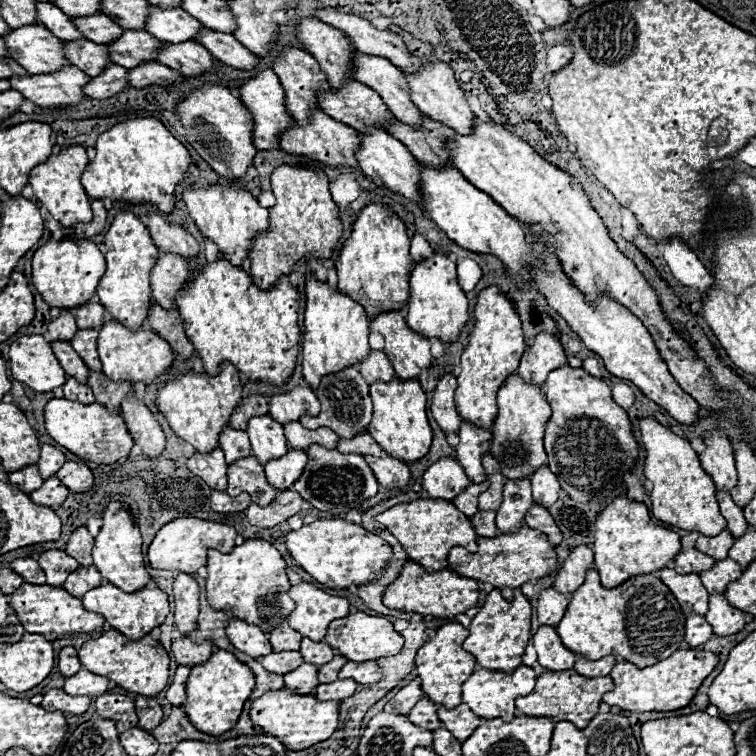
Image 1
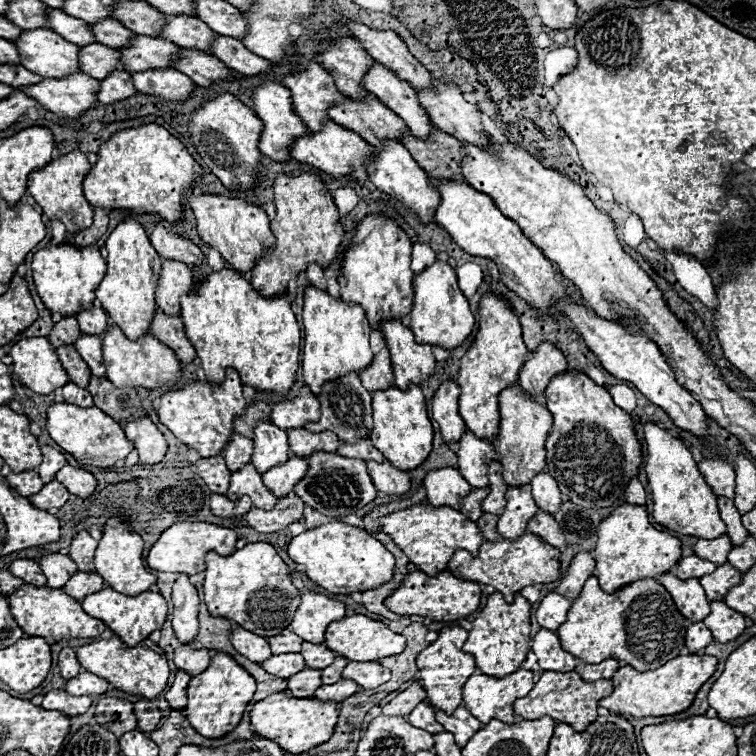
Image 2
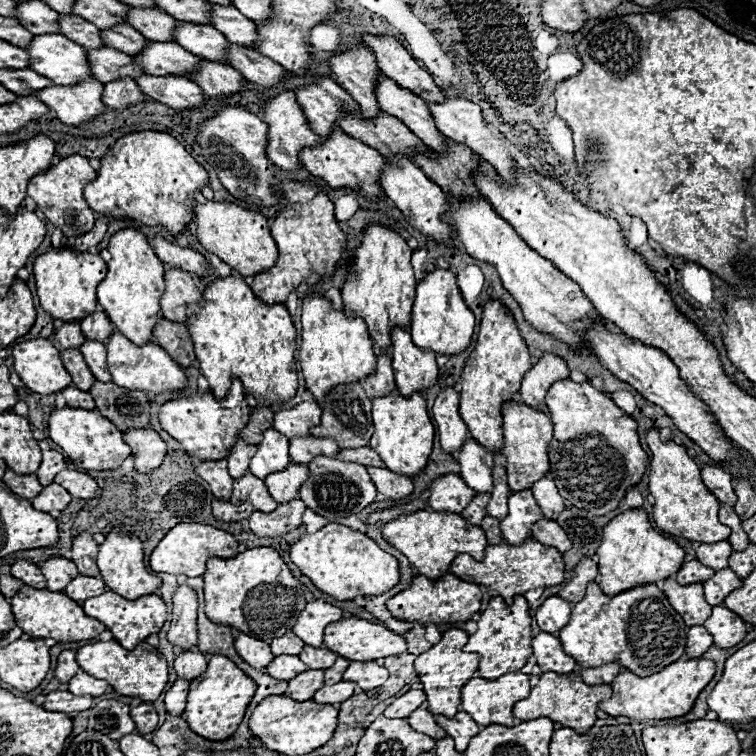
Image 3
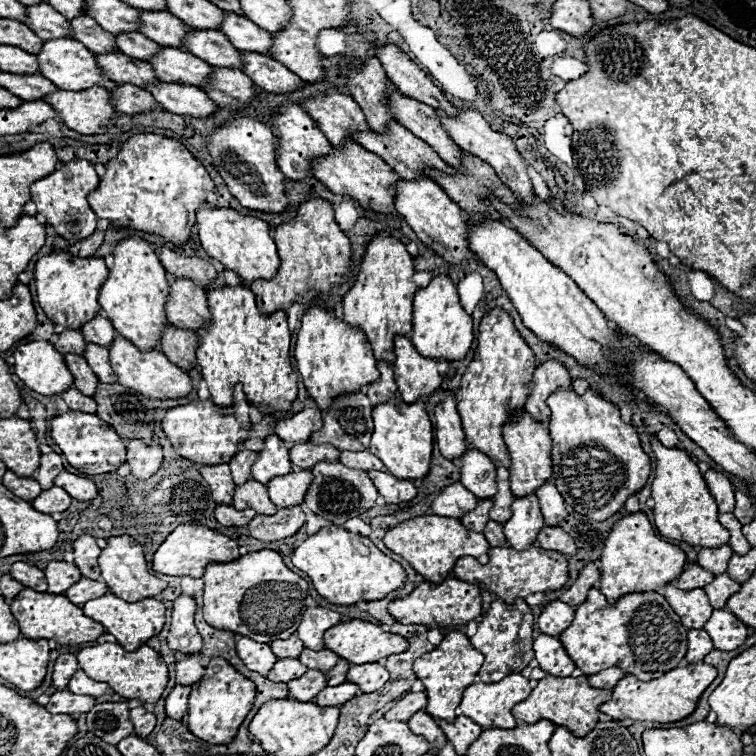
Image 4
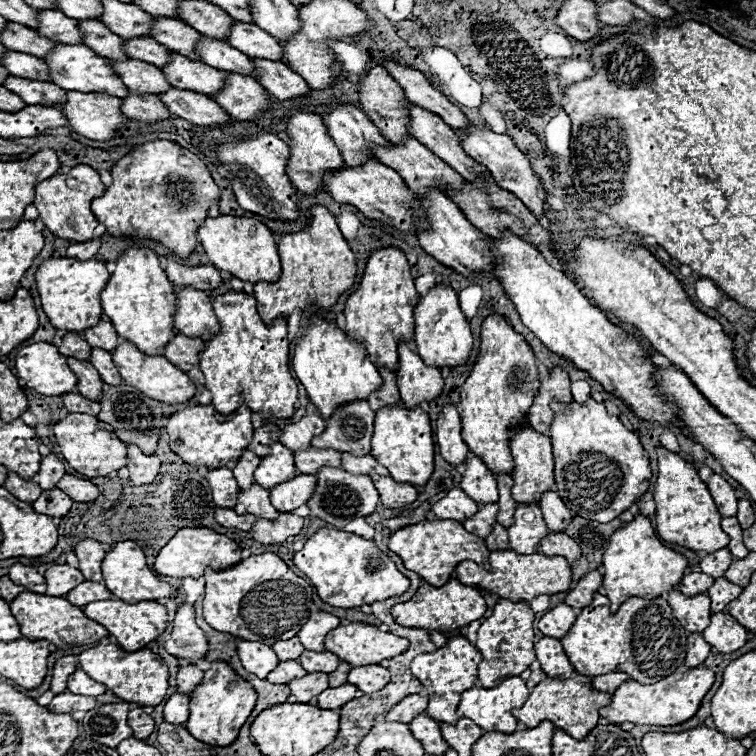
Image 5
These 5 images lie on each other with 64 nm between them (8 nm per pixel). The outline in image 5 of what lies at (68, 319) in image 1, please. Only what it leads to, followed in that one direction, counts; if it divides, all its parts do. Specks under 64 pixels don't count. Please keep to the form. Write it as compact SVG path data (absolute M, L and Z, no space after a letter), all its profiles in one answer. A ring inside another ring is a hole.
M66 332L66 336L62 338L62 346L60 346L58 350L60 350L60 354L64 354L66 358L90 360L90 346L88 346L86 340L82 338L82 334L76 334L76 332Z

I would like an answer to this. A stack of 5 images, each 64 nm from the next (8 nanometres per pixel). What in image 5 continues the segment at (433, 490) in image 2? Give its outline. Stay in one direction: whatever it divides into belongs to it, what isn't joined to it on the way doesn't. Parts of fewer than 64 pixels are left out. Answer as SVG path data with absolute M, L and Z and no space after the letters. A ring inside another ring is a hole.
M454 488L448 492L446 498L442 498L440 502L436 502L432 506L432 512L436 514L436 518L446 518L446 520L466 520L466 516L472 516L474 512L478 512L478 504L468 498L464 494L462 488Z

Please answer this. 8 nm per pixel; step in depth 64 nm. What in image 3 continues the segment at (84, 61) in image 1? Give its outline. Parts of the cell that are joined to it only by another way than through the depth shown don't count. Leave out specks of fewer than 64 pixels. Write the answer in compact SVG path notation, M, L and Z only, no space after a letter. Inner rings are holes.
M114 48L88 50L88 60L94 78L100 80L102 84L106 84L106 80L118 80L118 76L130 76L136 80L138 76L146 74L142 66L132 62L132 56Z

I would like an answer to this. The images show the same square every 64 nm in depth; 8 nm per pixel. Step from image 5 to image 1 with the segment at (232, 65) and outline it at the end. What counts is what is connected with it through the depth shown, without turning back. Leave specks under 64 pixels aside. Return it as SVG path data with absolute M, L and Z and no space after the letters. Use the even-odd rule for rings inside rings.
M150 6L150 18L146 30L152 36L158 36L158 40L178 44L178 42L198 42L198 32L202 24L194 20L188 12L182 8L172 8L172 10L160 10Z

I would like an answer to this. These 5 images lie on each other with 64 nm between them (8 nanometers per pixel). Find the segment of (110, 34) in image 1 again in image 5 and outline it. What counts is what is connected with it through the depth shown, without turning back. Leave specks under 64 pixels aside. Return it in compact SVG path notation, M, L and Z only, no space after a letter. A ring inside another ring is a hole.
M134 38L134 40L126 40L124 44L126 54L130 58L138 58L138 60L146 60L148 64L154 64L158 68L164 68L166 62L170 62L170 50L162 44L158 44L152 38Z

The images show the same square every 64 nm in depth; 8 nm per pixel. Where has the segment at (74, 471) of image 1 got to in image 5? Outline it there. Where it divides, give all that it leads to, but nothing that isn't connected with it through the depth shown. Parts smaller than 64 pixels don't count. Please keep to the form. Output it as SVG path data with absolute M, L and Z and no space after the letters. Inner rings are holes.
M66 474L56 486L62 488L62 492L66 492L74 502L94 502L98 496L98 488L92 482L80 480L70 474Z

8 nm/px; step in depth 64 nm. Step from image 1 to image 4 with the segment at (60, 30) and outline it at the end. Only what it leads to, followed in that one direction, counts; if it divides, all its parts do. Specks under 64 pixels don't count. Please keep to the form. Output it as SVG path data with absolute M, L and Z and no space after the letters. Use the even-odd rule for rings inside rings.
M78 16L72 20L72 34L74 40L86 44L90 52L118 52L118 46L114 44L114 34L100 28L100 24L90 16Z

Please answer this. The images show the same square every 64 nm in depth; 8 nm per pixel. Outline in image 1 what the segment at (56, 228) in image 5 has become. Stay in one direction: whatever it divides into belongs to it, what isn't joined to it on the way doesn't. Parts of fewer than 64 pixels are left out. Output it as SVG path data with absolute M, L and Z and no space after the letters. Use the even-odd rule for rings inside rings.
M72 146L72 148L62 150L56 156L50 156L44 164L38 164L30 172L30 186L32 186L36 200L40 204L44 204L46 210L50 212L50 216L56 218L58 222L62 222L62 226L66 226L66 228L74 228L78 222L86 224L92 220L90 198L86 196L86 192L80 184L80 176L84 172L86 164L88 164L86 150L82 146Z

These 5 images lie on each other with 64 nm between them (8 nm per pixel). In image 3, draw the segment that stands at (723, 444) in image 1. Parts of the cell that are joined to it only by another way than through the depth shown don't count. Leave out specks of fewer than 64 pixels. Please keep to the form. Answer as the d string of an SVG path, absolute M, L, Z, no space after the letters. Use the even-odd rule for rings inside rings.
M704 466L702 468L702 480L712 490L712 494L720 500L720 504L734 506L736 494L732 486L732 476L720 468L720 466Z

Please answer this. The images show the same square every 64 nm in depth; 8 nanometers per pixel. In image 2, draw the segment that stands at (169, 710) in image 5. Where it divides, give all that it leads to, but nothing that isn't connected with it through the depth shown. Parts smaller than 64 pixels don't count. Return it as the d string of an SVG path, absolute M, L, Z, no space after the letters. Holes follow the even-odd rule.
M178 672L176 680L172 682L170 690L166 692L166 700L170 704L170 708L184 708L186 706L186 688L188 688L190 676L186 672Z

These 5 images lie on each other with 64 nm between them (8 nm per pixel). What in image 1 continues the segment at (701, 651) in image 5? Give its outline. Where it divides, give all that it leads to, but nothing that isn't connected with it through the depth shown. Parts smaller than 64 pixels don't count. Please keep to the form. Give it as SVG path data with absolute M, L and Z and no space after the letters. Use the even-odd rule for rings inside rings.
M688 616L686 636L684 636L688 646L700 648L702 644L706 644L710 640L710 636L712 636L712 626L706 622L704 616Z

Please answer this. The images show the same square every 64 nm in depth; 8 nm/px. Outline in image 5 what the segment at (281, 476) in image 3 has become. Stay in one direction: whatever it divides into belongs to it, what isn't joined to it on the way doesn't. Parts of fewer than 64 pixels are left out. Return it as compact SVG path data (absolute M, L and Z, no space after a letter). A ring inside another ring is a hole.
M298 474L290 482L274 486L270 490L274 508L278 508L278 512L292 512L292 510L308 504L310 496L314 494L314 484L316 484L316 476Z

